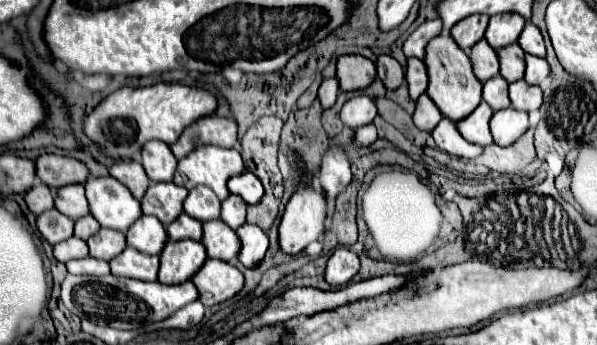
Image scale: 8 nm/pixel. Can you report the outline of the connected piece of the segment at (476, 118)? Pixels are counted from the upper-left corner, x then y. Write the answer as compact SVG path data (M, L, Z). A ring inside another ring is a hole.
M480 102L480 106L468 118L458 122L458 130L472 144L480 144L480 146L492 144L494 140L488 126L490 118L492 118L492 108L486 102Z

